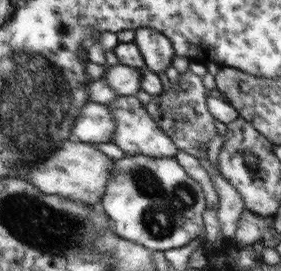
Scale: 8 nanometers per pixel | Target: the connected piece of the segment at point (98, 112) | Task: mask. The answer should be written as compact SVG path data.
M89 101L89 106L85 106L85 110L80 111L81 118L77 120L77 126L72 126L72 134L77 141L112 142L115 125L106 104Z

